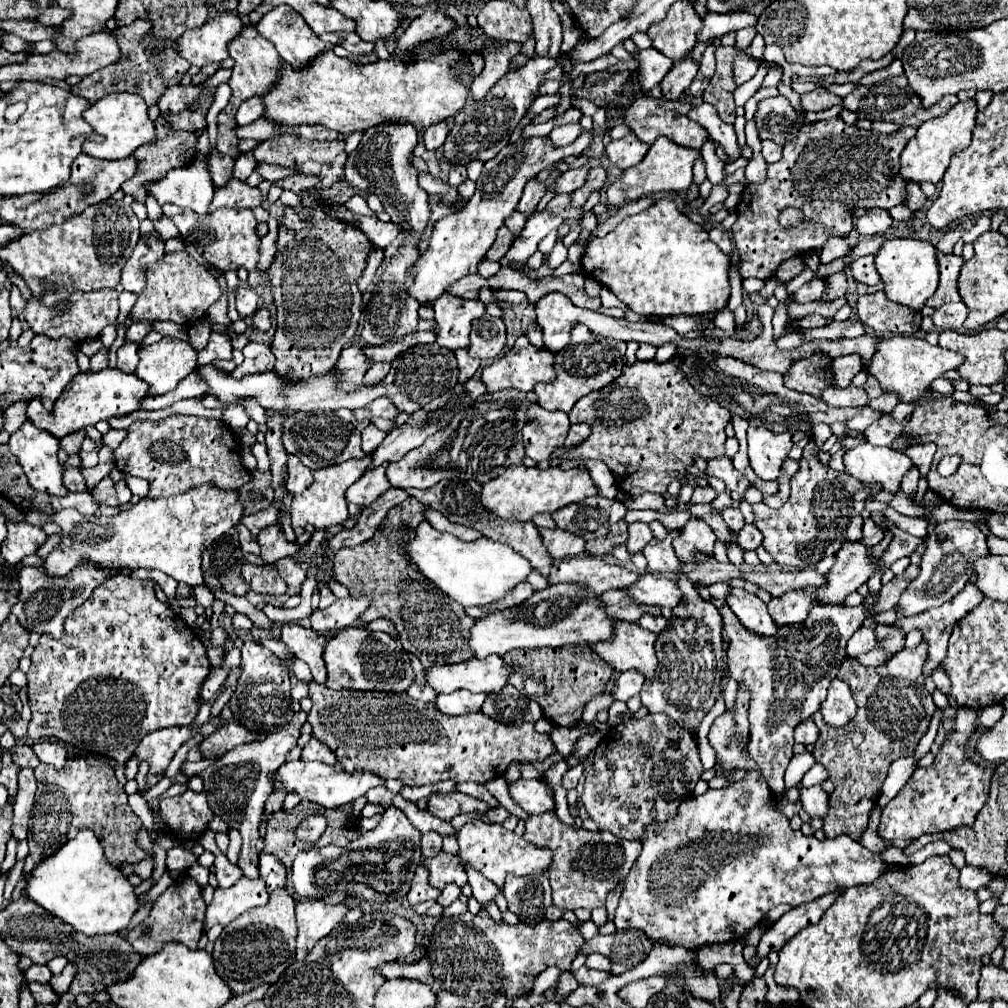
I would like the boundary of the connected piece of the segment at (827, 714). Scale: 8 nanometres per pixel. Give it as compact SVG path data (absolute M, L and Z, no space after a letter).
M833 680L829 686L829 694L819 708L823 720L833 728L847 726L855 716L855 700L845 682Z

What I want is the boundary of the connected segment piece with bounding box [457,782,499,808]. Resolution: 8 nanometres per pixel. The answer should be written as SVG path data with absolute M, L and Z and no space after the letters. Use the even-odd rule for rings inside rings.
M461 782L457 784L457 792L463 792L463 794L469 794L473 798L479 798L483 802L487 802L491 808L497 808L499 802L489 794L489 790L485 788L485 784L477 784L477 782Z

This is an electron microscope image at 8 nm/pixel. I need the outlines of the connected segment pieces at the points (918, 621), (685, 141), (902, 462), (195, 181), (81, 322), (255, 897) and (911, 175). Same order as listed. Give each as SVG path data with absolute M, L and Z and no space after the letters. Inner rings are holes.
M967 582L965 588L957 596L953 596L947 604L939 608L929 608L927 612L921 612L919 616L895 620L895 624L903 626L903 630L907 632L913 628L923 632L923 638L929 644L929 658L923 666L925 676L929 676L931 670L943 660L953 624L959 622L963 616L967 616L981 602L983 602L983 592L979 592L975 584Z
M647 94L639 96L627 110L625 110L625 124L633 130L633 134L643 140L645 144L653 144L657 136L667 136L671 142L685 146L685 148L701 148L701 144L709 138L705 128L693 120L689 120L685 114L689 112L689 104L681 104L677 100L663 100L663 98L651 98Z
M861 442L843 456L847 472L861 482L881 482L883 490L897 492L903 474L913 466L905 452Z
M203 160L191 166L175 168L165 178L149 182L147 194L157 198L159 206L171 202L181 208L191 208L197 214L207 214L213 198L213 180Z
M103 288L97 292L75 292L69 298L69 310L63 314L57 314L55 308L45 308L41 306L35 298L29 300L27 310L25 310L25 322L33 328L35 334L45 334L49 338L59 338L67 336L69 340L81 342L85 338L97 338L99 332L107 326L113 324L119 316L119 302L117 302L117 292L111 288Z
M241 878L233 888L217 888L211 904L205 910L205 928L209 930L215 924L227 926L243 912L265 906L269 902L269 892L265 890L265 882L261 878L247 880Z
M957 102L947 114L927 120L923 126L917 128L917 134L907 142L905 150L901 152L901 176L903 180L911 182L933 182L939 184L943 178L949 160L953 154L961 152L971 142L971 132L975 126L977 106L975 102Z

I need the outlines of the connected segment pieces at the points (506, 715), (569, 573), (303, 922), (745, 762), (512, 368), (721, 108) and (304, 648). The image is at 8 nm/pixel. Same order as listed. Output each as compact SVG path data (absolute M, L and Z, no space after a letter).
M511 684L503 686L501 692L489 692L481 712L491 716L493 720L499 720L501 724L523 724L543 718L539 704L529 696L521 694Z
M571 558L561 560L557 566L551 568L551 574L547 576L549 584L561 584L579 580L579 584L587 584L587 592L595 592L597 596L609 588L625 588L633 584L639 578L637 572L629 572L621 566L613 566L603 562L601 558Z
M301 900L297 904L297 948L295 958L305 960L317 940L327 936L345 916L349 908L345 904L329 906L323 900Z
M739 686L735 712L721 714L711 726L709 744L715 748L717 760L723 766L723 770L727 770L727 764L735 764L735 768L759 772L759 766L749 758L749 754L743 752L743 746L749 738L747 702L749 702L749 694L745 688Z
M519 336L515 346L503 358L481 370L481 380L487 392L507 388L529 392L537 382L551 382L553 378L553 354L547 350L535 350L525 336Z
M719 46L715 52L717 58L717 70L709 82L709 86L705 88L703 100L713 104L719 112L719 118L723 122L733 124L735 122L735 100L733 100L733 92L737 88L735 78L733 78L733 60L739 54L737 48L723 48Z
M283 624L281 628L281 640L295 652L295 656L311 668L315 682L325 682L325 662L321 658L325 636L317 634L315 630L307 630L299 624Z

